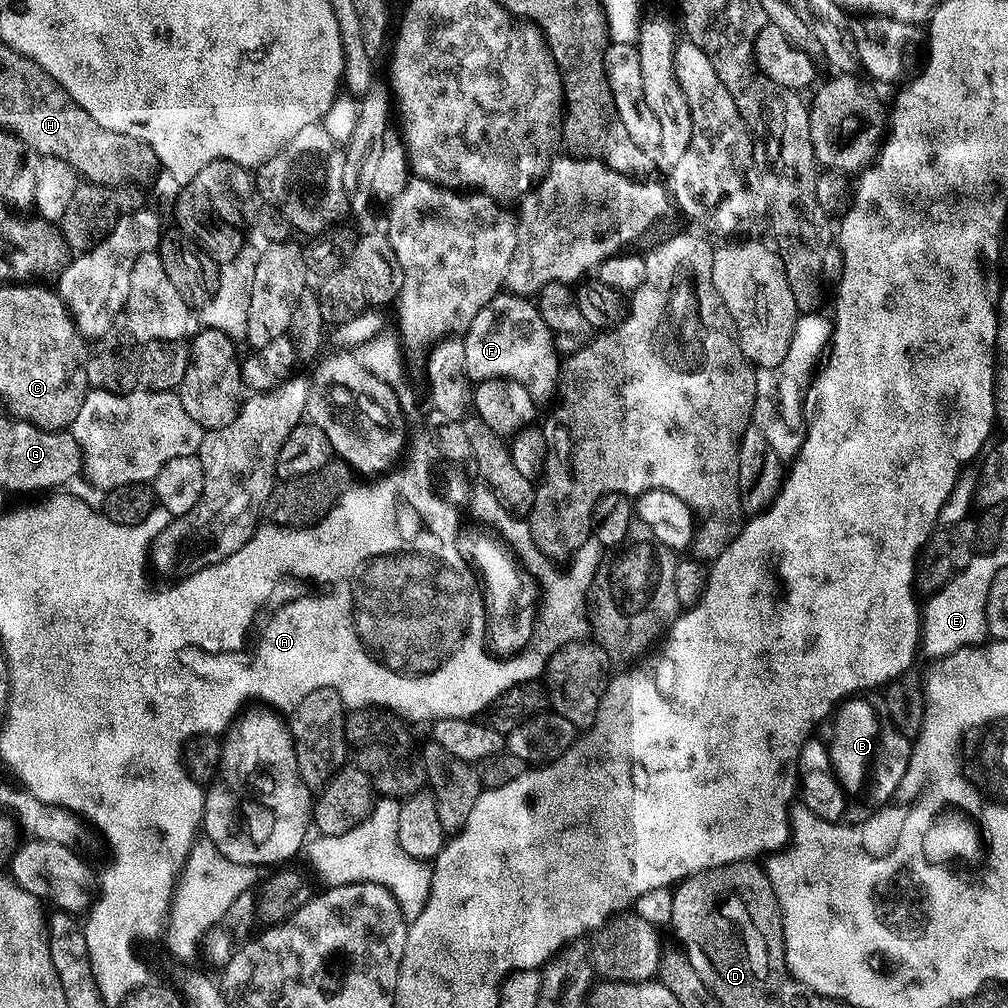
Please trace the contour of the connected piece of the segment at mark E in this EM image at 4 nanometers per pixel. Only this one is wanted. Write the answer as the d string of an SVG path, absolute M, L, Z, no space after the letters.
M984 560L955 571L943 586L933 593L921 613L921 637L923 643L938 646L940 650L955 651L957 648L975 647L987 637L984 601L988 595L989 572Z

